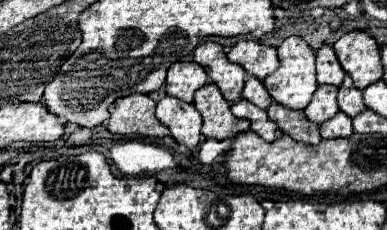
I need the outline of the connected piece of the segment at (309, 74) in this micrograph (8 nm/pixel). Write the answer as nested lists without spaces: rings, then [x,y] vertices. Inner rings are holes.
[[[289,36],[283,40],[283,44],[277,48],[279,50],[279,68],[263,80],[265,88],[269,90],[271,98],[277,104],[283,104],[293,110],[303,110],[305,104],[311,100],[317,80],[315,80],[315,52],[309,48],[309,44],[299,38],[299,36]]]

